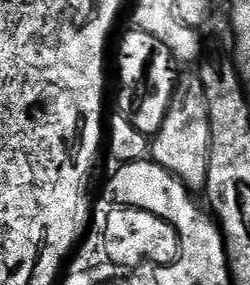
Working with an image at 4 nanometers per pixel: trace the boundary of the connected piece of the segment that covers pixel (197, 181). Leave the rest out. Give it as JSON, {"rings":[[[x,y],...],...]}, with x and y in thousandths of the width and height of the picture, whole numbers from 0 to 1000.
{"rings":[[[732,253],[704,281],[700,326],[684,344],[676,393],[660,428],[616,477],[596,516],[608,568],[652,586],[712,621],[752,667],[788,677],[816,667],[832,621],[832,523],[844,516],[836,467],[832,354],[820,344],[820,312],[784,253]]]}

